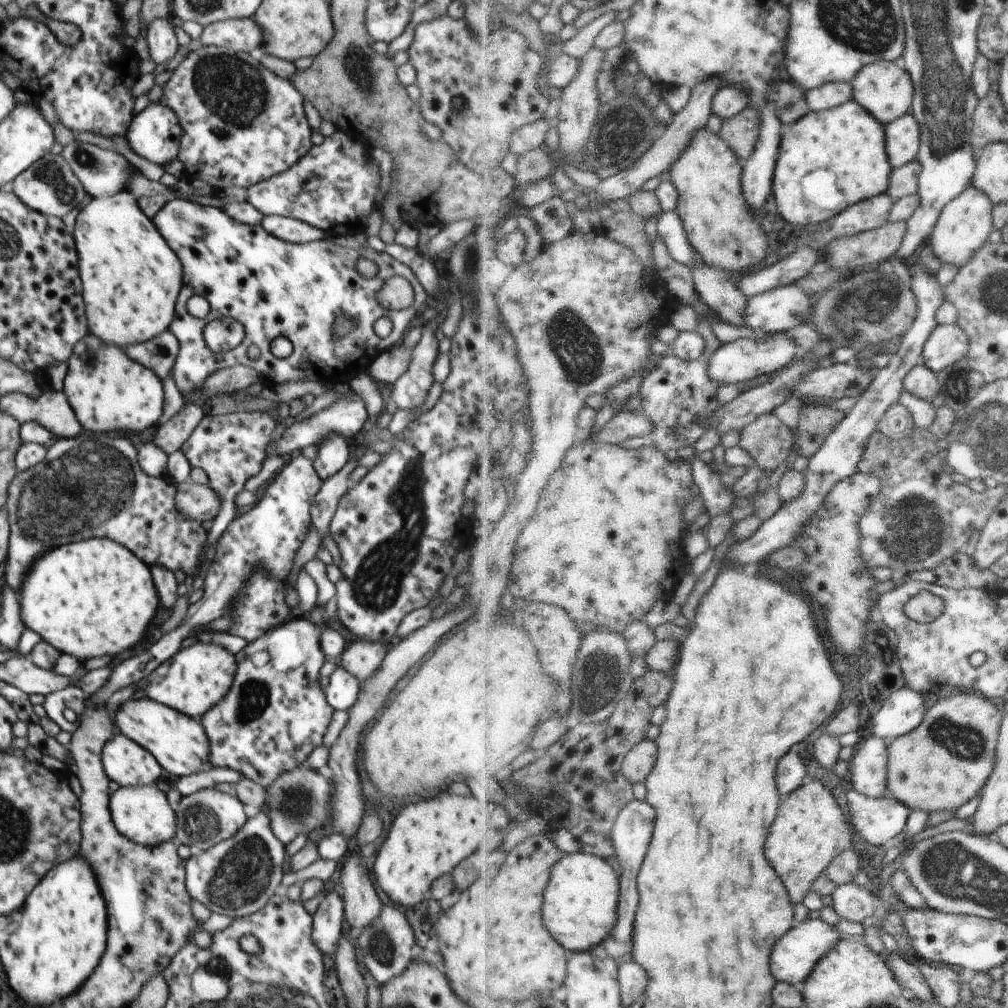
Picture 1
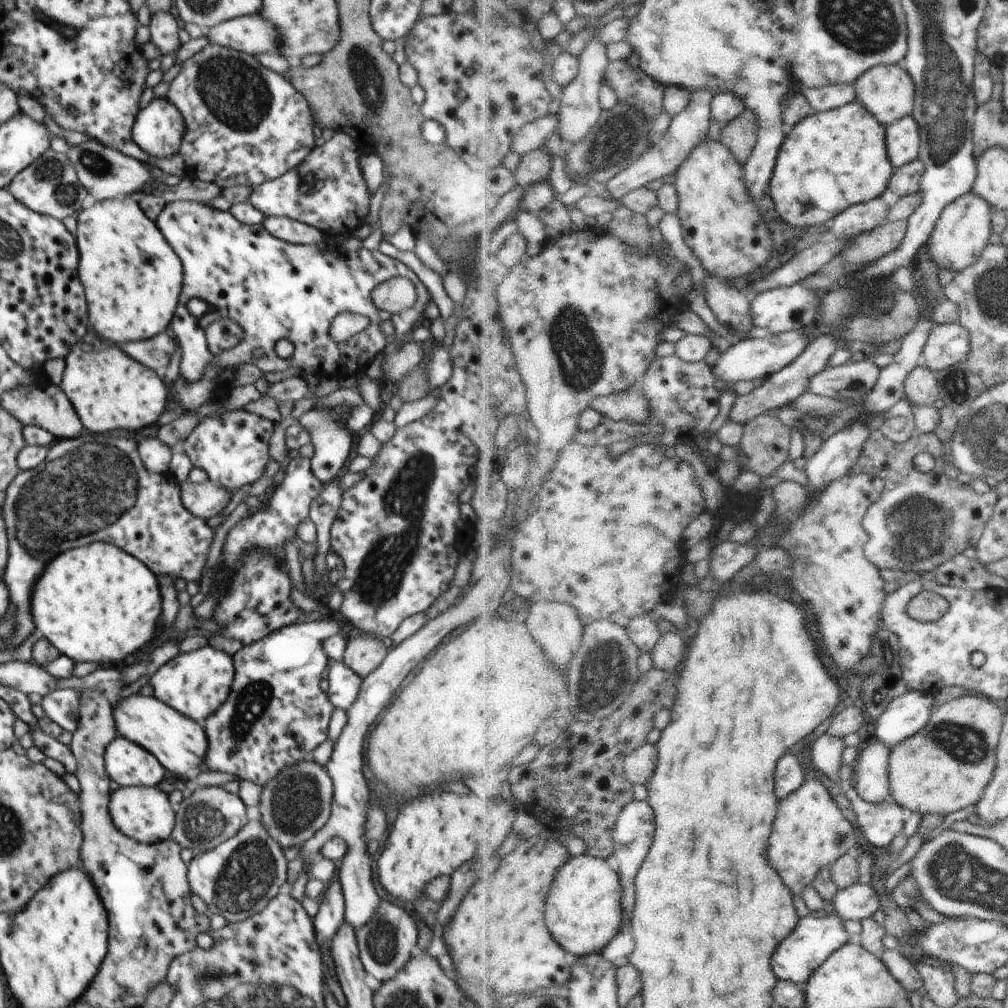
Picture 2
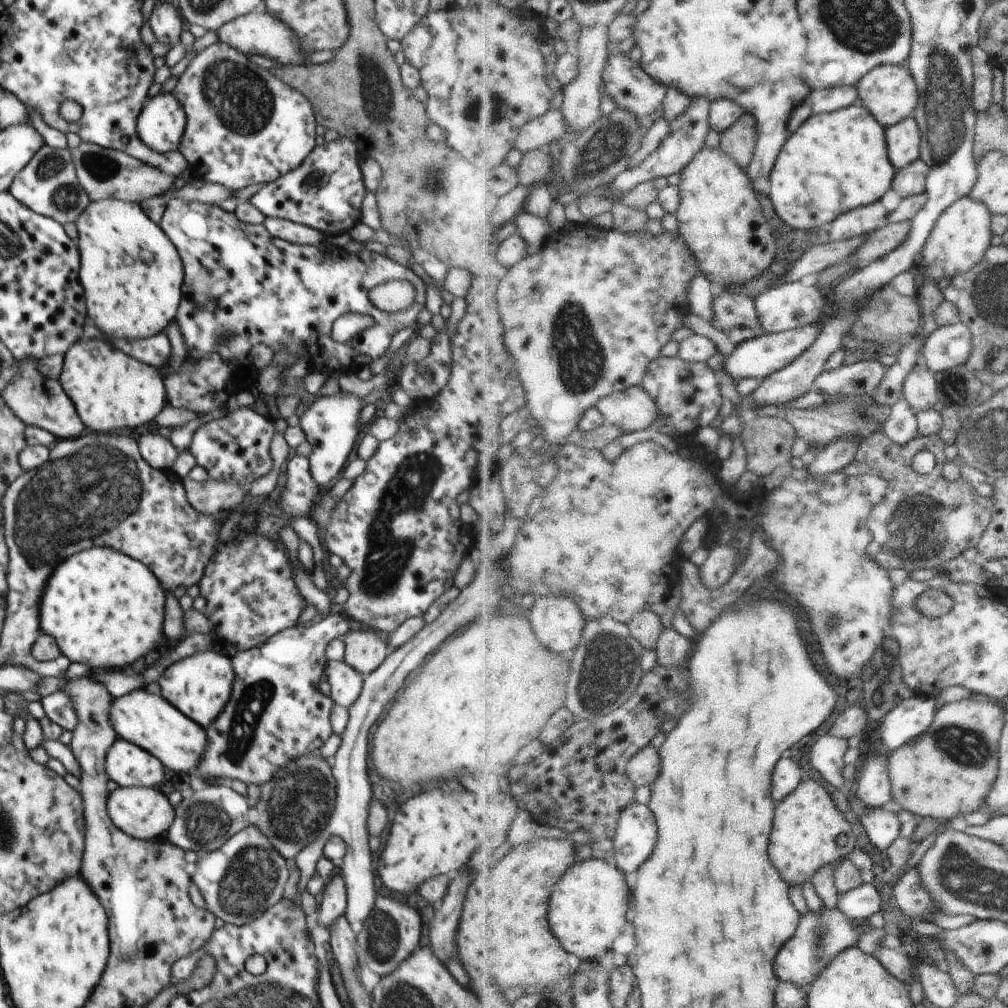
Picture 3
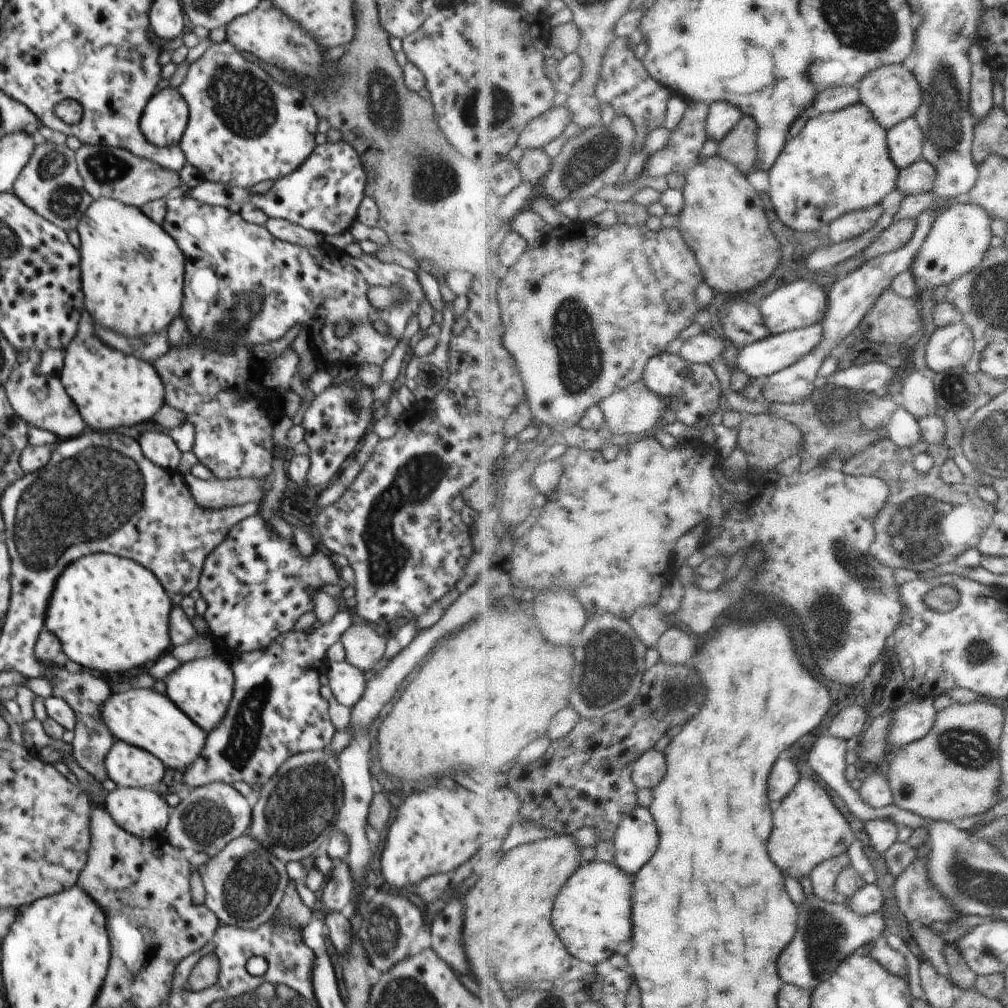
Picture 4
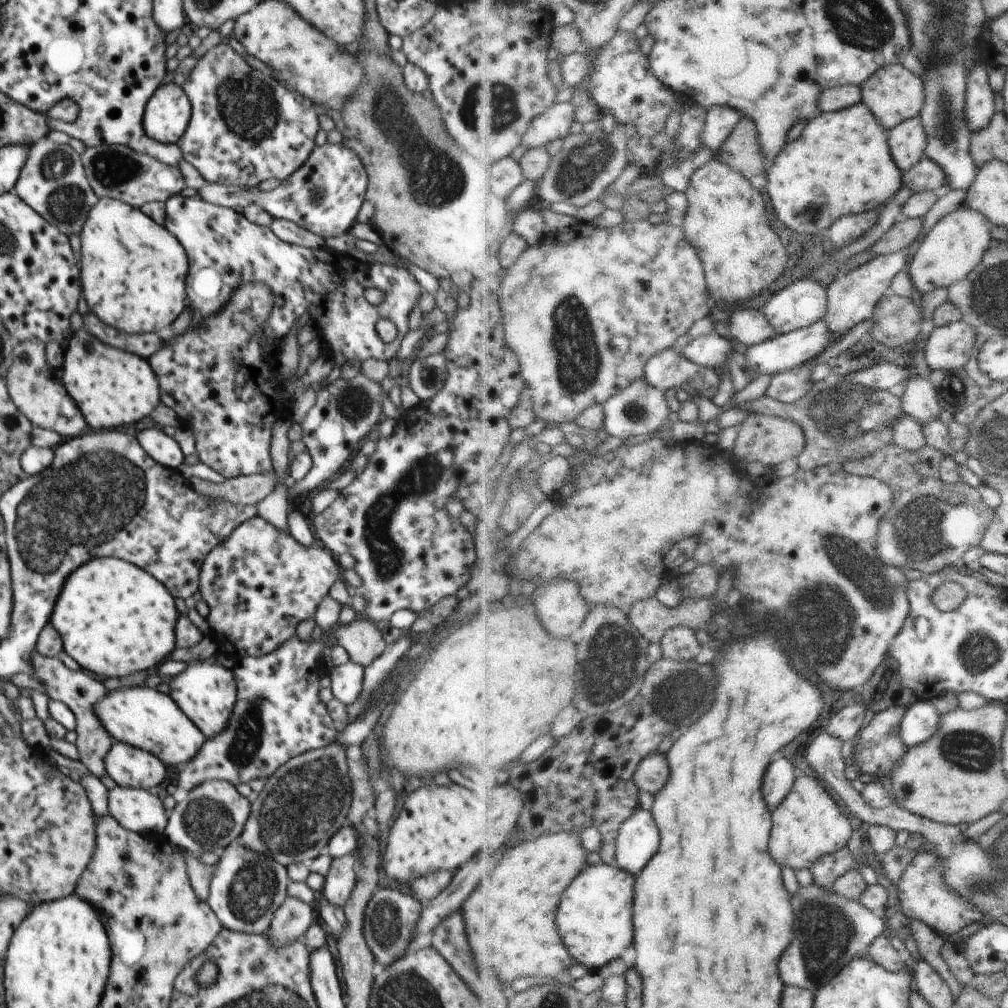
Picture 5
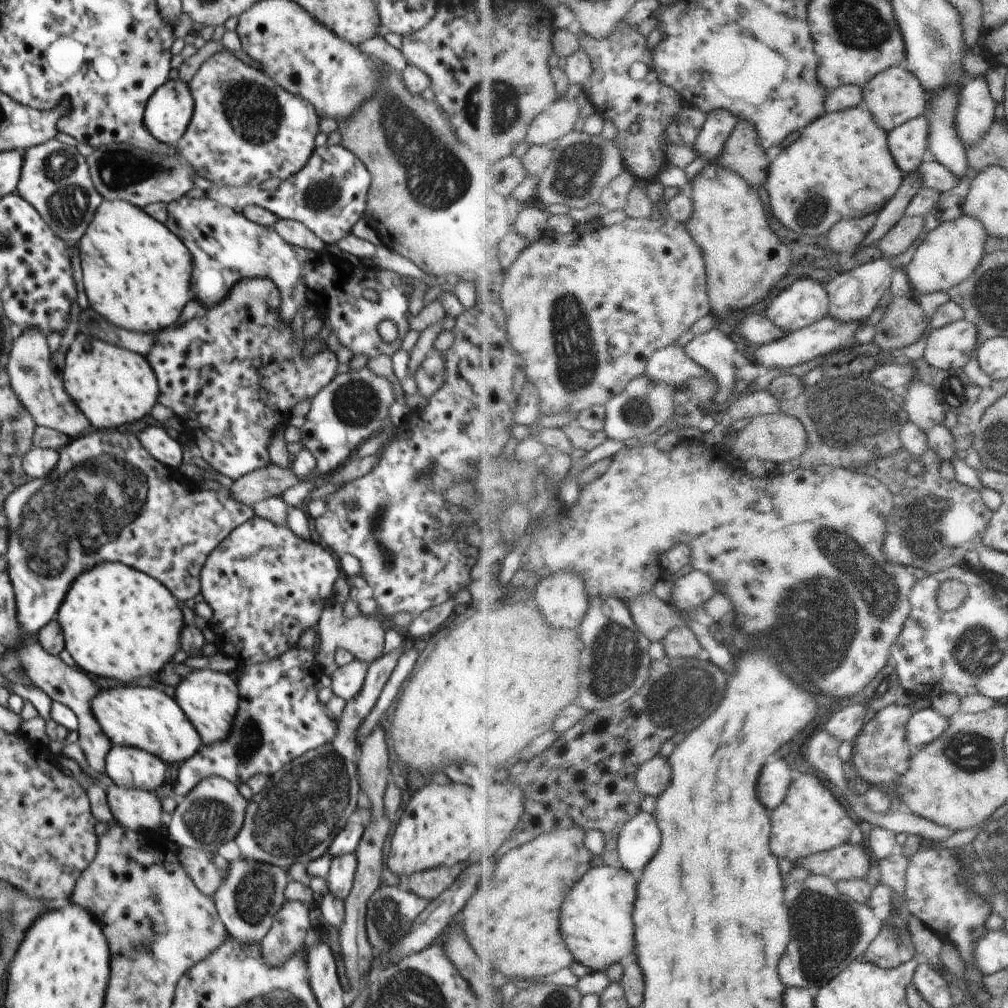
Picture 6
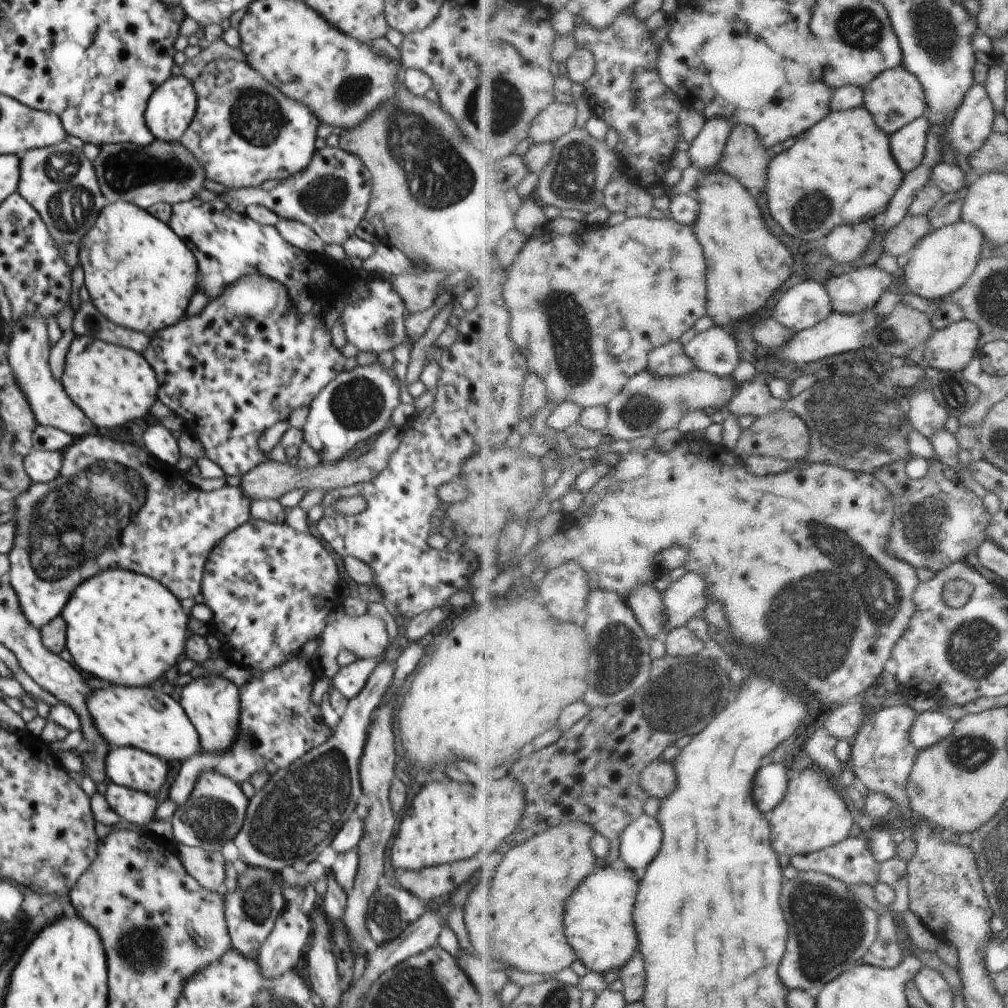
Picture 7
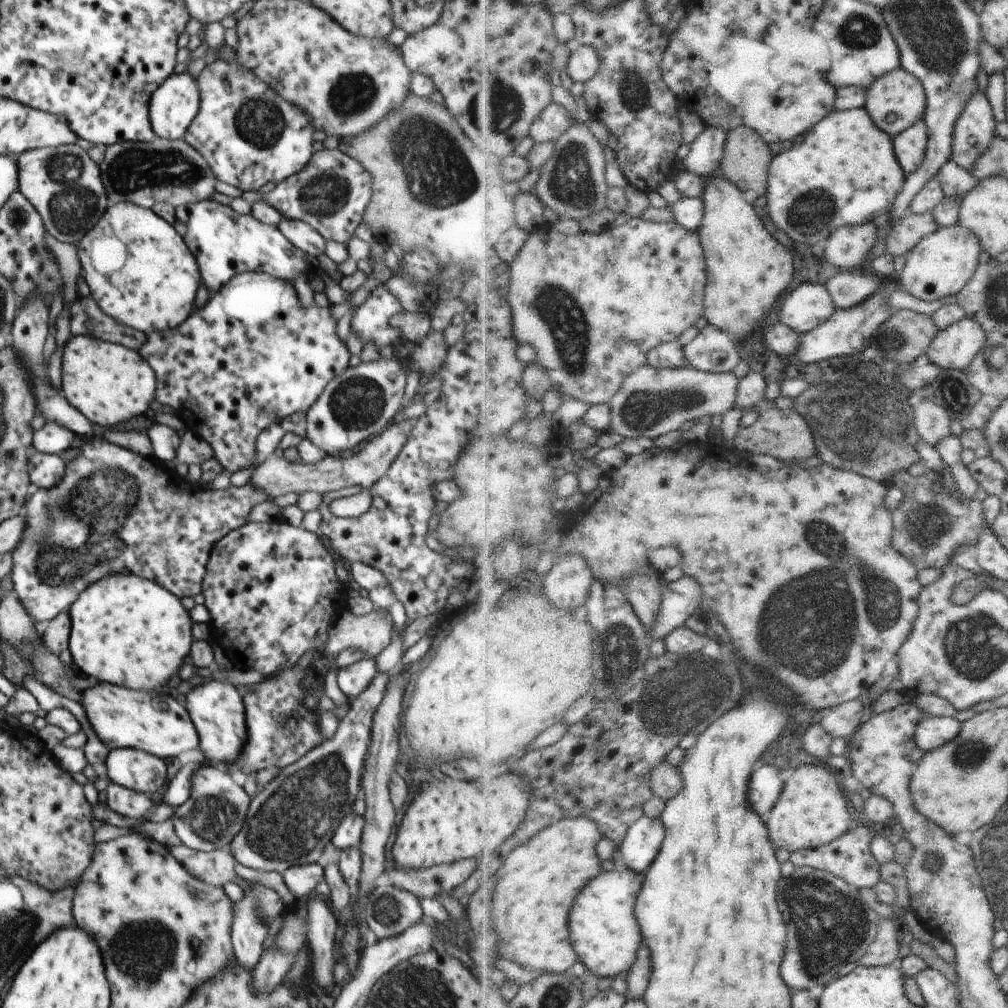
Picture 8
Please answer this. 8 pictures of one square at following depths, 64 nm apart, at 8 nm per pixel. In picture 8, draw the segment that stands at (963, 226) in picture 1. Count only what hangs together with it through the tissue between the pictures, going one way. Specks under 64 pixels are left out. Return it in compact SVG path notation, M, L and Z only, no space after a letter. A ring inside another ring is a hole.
M940 227L936 233L925 237L924 241L908 256L907 268L897 276L900 286L914 297L924 301L942 300L958 295L979 267L978 256L982 244L978 236L967 227Z

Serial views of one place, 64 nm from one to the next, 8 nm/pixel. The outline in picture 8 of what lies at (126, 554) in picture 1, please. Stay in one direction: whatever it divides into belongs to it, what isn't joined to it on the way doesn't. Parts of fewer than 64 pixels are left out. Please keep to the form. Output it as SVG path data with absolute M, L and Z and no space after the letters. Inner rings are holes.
M112 574L89 585L67 611L71 621L69 650L80 672L98 681L130 689L168 690L170 676L188 658L193 637L189 611L174 594L156 582L132 574Z

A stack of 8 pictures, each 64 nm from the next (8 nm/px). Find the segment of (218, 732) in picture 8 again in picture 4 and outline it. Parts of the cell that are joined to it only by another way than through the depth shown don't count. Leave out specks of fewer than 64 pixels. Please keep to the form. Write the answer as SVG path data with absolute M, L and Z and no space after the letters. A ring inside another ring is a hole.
M218 655L188 661L166 675L163 681L168 698L204 732L212 732L220 726L234 696L235 678L230 663Z

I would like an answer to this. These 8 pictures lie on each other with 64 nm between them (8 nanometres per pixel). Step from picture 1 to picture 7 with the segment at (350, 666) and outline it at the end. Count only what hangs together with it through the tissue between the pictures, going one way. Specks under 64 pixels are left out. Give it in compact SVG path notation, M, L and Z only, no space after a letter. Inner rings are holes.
M342 607L333 609L331 612L332 614L326 620L322 635L318 638L319 649L317 654L325 676L332 680L340 670L340 666L337 664L337 655L342 650L351 651L357 659L377 659L384 654L388 647L389 636L384 620L378 616L372 616L368 613L361 616L347 616L343 614Z

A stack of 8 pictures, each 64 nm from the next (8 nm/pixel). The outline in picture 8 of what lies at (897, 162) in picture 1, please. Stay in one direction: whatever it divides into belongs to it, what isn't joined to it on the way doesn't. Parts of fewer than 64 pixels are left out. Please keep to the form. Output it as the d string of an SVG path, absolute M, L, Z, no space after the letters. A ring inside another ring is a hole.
M921 119L909 130L894 137L895 150L904 171L910 176L924 165L924 148L927 148L927 123Z

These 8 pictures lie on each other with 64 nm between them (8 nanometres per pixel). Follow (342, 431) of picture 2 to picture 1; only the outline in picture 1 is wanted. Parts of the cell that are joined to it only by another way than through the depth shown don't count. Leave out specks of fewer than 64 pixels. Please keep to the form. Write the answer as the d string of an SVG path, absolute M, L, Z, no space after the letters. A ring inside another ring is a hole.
M334 434L316 444L318 456L313 460L316 474L323 480L339 473L350 458L350 447L344 436Z

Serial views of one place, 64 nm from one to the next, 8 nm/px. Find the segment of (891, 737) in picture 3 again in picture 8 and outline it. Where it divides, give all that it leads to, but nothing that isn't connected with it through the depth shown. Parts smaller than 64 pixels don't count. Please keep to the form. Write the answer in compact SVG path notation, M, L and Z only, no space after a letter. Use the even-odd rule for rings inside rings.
M928 715L922 720L915 740L926 754L956 738L960 728L961 723L954 717Z

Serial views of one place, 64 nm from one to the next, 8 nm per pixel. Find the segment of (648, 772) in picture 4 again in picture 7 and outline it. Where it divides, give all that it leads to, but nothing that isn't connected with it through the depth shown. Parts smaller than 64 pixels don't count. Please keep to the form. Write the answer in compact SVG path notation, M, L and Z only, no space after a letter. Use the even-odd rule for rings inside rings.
M661 757L642 774L643 790L652 797L668 799L678 789L679 780L674 762Z

